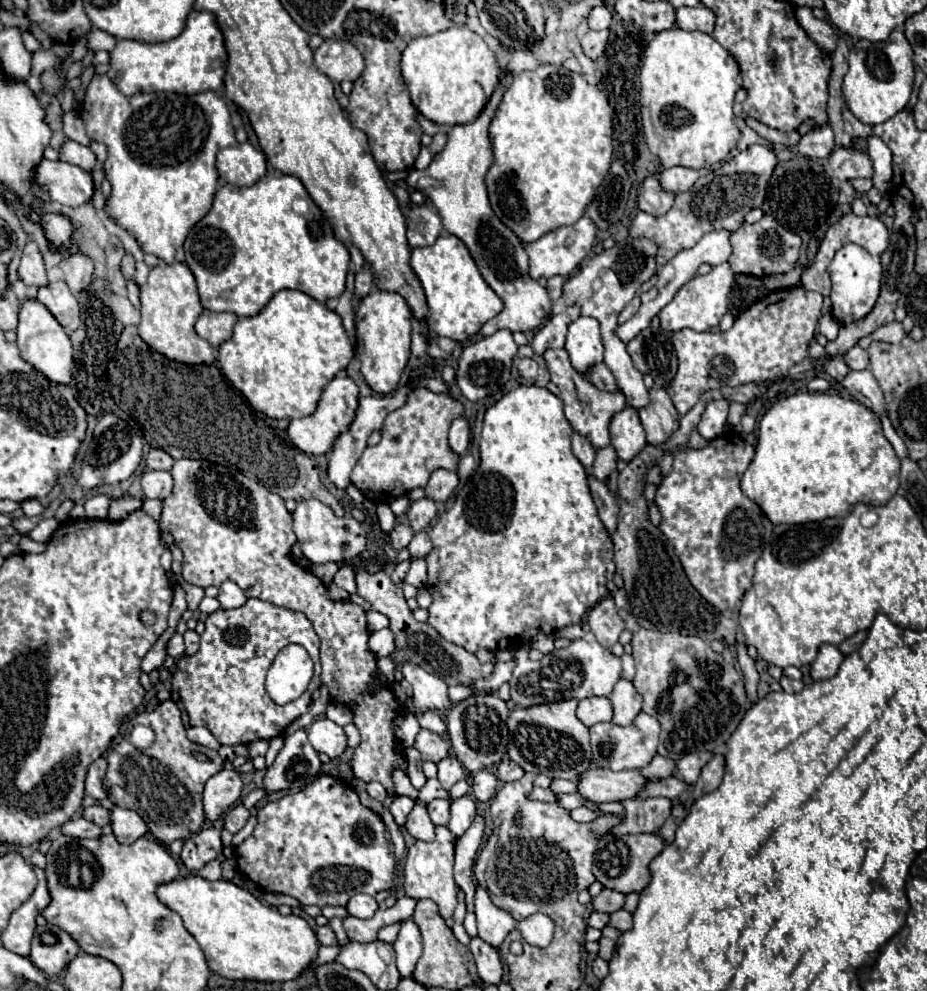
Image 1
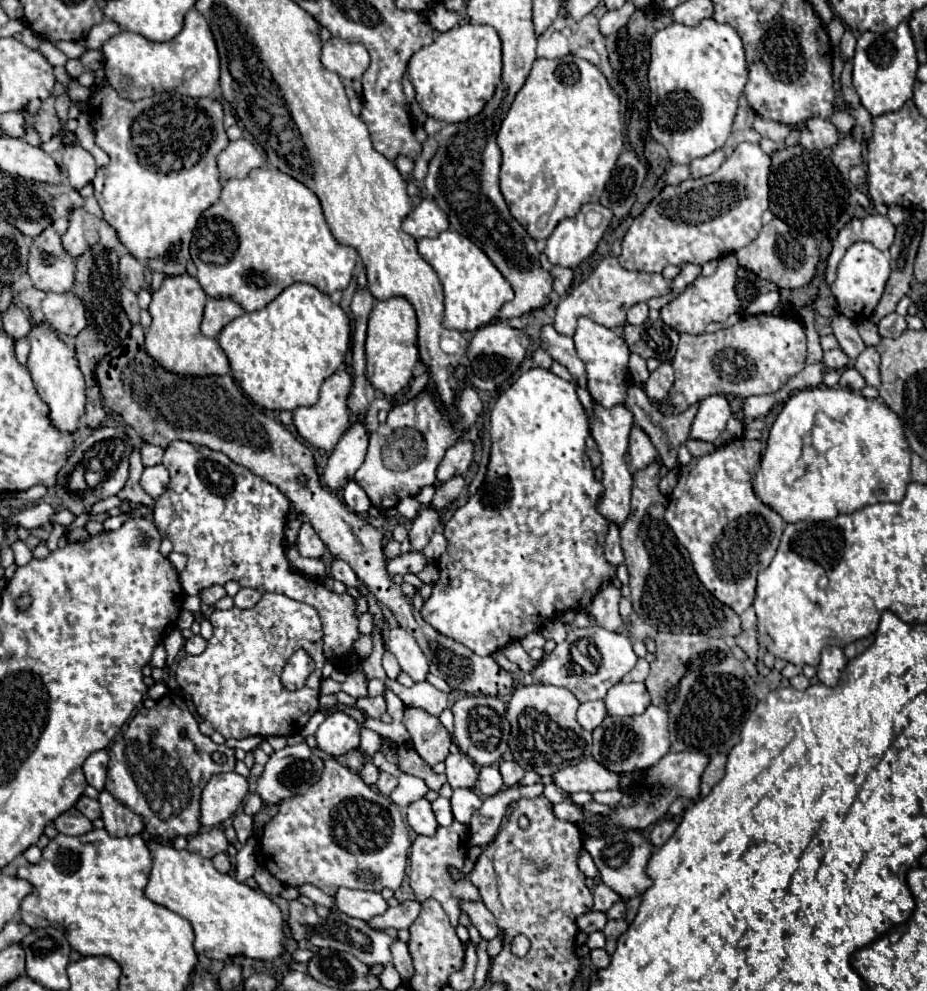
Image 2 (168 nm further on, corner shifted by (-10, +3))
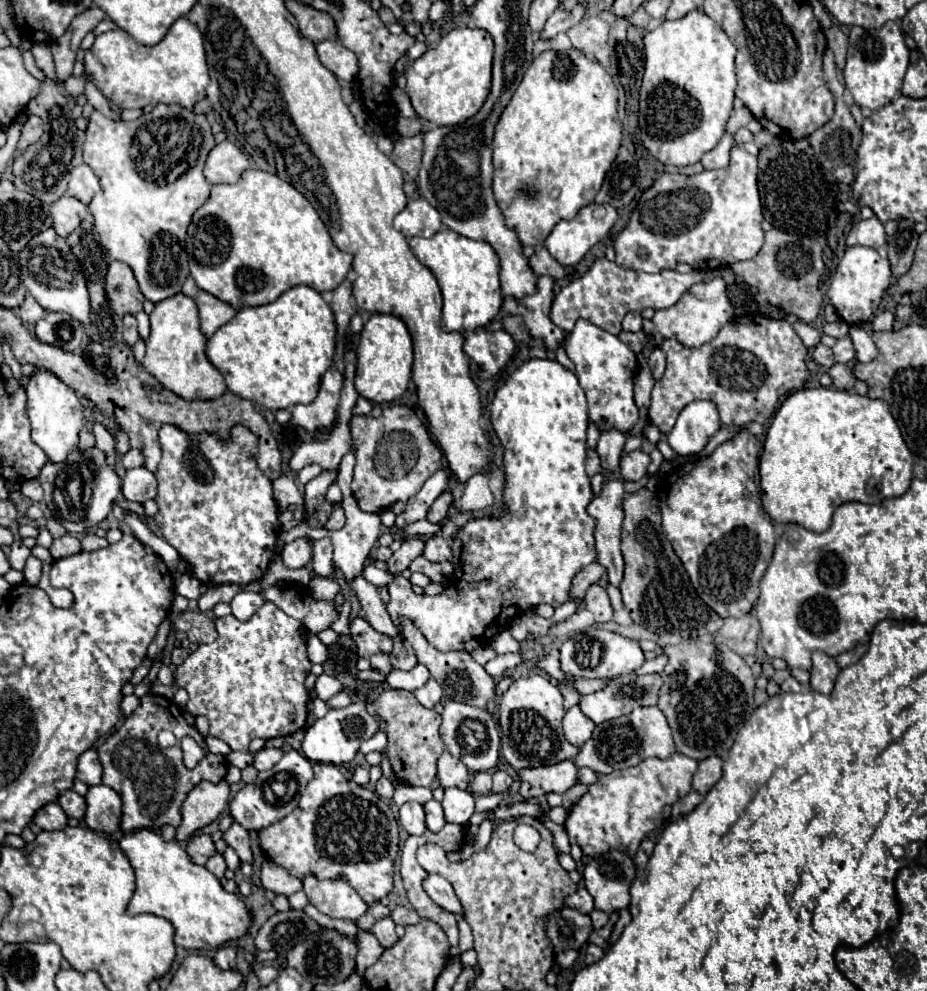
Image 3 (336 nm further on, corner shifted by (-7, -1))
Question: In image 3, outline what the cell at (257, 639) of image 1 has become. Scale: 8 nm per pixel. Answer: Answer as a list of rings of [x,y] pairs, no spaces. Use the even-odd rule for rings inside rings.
[[[268,601],[250,621],[242,623],[236,617],[226,615],[216,619],[216,629],[218,639],[208,645],[200,645],[174,671],[174,683],[186,689],[190,695],[186,709],[194,717],[206,715],[210,719],[210,735],[226,741],[232,751],[248,751],[248,745],[254,737],[286,737],[302,729],[308,715],[308,693],[304,687],[304,677],[312,663],[306,657],[306,639],[302,637],[300,621],[288,617],[282,609]]]

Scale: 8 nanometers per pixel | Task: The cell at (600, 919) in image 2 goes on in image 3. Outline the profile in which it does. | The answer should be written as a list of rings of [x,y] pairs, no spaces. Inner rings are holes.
[[[562,907],[544,917],[544,929],[558,955],[562,949],[580,949],[586,945],[588,935],[592,933],[592,923],[588,915]]]

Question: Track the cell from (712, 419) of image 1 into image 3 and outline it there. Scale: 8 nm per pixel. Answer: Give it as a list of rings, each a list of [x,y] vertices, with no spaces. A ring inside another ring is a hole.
[[[692,401],[678,415],[678,421],[668,435],[668,445],[678,455],[696,455],[718,429],[720,419],[716,405],[712,405],[712,401]]]

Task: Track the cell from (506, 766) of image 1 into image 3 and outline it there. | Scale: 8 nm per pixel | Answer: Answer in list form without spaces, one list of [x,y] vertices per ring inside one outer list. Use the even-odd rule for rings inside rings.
[[[496,771],[494,773],[494,787],[492,787],[492,793],[502,793],[506,791],[508,787],[512,785],[512,777],[504,771]]]

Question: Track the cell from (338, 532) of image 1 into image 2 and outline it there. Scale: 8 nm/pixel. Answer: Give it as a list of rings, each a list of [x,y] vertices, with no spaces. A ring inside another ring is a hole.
[[[305,521],[301,531],[299,531],[297,547],[299,547],[299,553],[303,557],[323,557],[325,549],[327,549],[325,543],[321,541],[321,537],[317,535],[317,531],[313,529],[313,525],[309,521]]]

